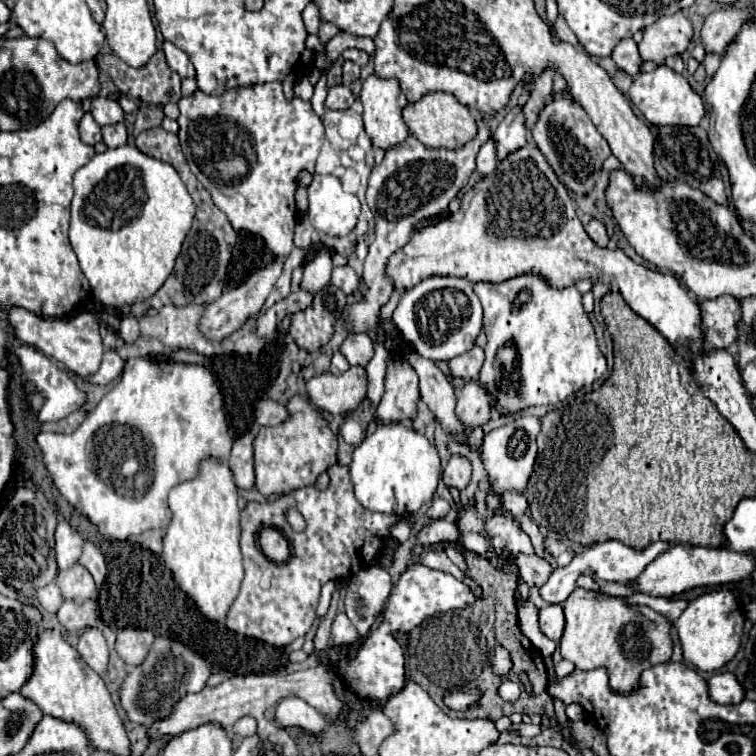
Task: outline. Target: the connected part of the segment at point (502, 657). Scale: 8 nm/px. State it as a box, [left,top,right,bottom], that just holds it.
[493,648,511,674]

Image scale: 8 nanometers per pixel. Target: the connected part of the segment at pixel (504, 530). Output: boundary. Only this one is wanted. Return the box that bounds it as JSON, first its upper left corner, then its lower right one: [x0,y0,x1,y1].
[487,512,533,554]

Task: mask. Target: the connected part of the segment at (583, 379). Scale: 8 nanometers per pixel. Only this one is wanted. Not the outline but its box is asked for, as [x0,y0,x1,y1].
[473,274,605,412]

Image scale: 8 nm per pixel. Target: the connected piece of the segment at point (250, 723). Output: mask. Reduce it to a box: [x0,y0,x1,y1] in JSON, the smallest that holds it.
[233,716,257,736]

